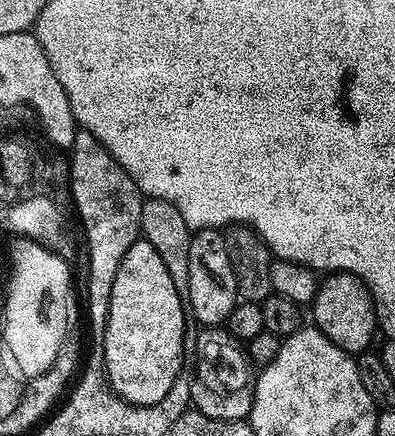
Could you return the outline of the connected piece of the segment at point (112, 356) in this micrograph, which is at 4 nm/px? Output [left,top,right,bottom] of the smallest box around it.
[104,240,186,406]

